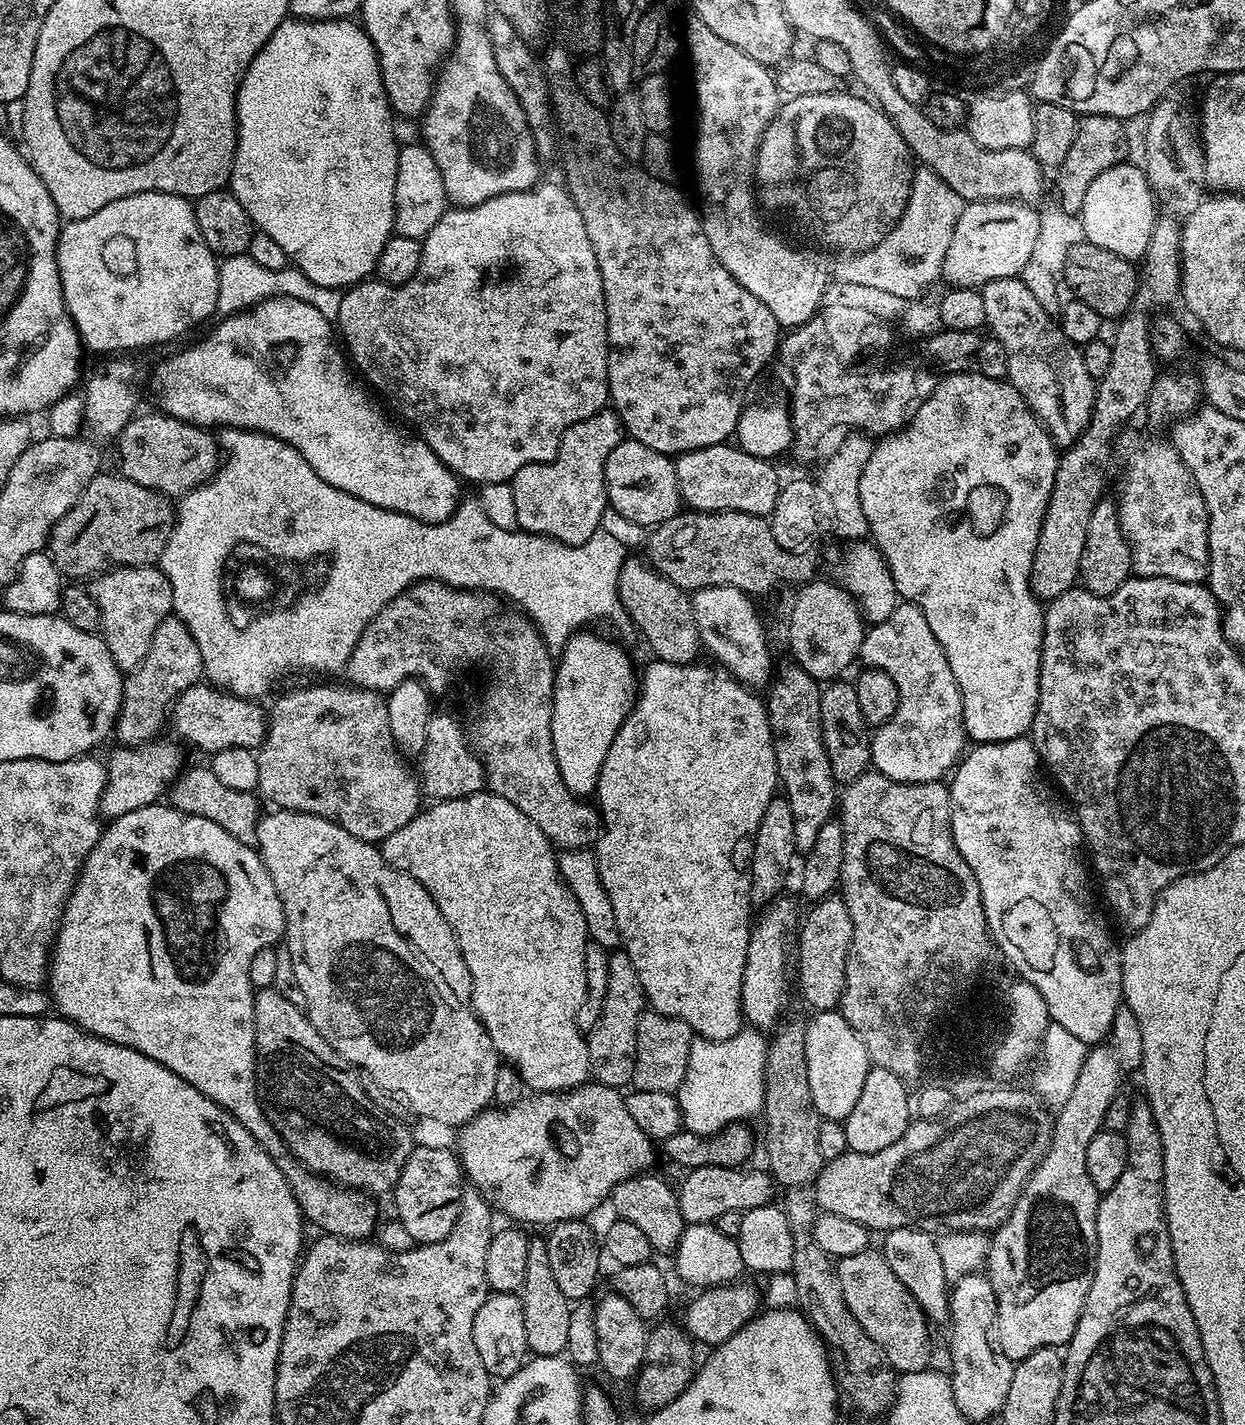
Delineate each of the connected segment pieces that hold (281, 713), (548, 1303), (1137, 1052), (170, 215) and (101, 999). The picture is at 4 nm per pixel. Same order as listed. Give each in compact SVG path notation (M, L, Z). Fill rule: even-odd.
M341 682L341 684L312 684L309 688L296 688L293 692L278 697L272 704L272 712L270 708L268 734L256 752L256 761L258 762L258 792L265 801L268 799L272 806L285 812L305 812L314 814L318 818L326 818L330 822L342 826L342 830L346 830L346 834L354 834L354 838L365 840L368 844L379 845L386 838L390 838L390 834L394 834L394 830L402 830L402 826L406 826L406 822L413 820L422 811L420 781L417 773L413 769L412 772L408 769L409 761L394 742L394 734L390 734L388 701L379 692L371 692L365 688L357 688Z
M536 1238L528 1241L526 1258L526 1282L522 1282L519 1293L522 1302L522 1318L526 1322L526 1342L532 1356L559 1356L564 1352L566 1337L570 1331L570 1314L573 1305L562 1294L554 1273L550 1270L550 1254L547 1243Z
M1121 1006L1114 1014L1108 1036L1099 1044L1089 1047L1080 1061L1074 1091L1066 1106L1055 1113L1048 1153L1030 1174L1006 1222L1002 1222L991 1233L987 1245L986 1275L994 1286L996 1295L994 1340L999 1351L1009 1356L1013 1362L1025 1360L1034 1354L1034 1350L1059 1349L1072 1341L1096 1269L1096 1215L1102 1195L1094 1182L1090 1182L1090 1174L1086 1170L1086 1146L1090 1146L1090 1138L1094 1138L1094 1134L1102 1131L1110 1102L1115 1096L1121 1095L1120 1083L1123 1082L1124 1075L1132 1071L1135 1073L1141 1062L1142 1026L1138 1026L1134 1010Z
M139 192L133 196L126 198L118 198L118 202L110 202L110 206L102 206L102 210L94 210L94 214L90 214L90 218L78 218L77 220L67 221L61 227L60 237L56 243L56 262L58 264L58 274L60 275L60 282L62 284L62 294L64 295L64 304L68 307L70 318L75 322L76 328L80 332L80 339L83 347L88 348L92 352L108 352L104 354L120 354L125 350L132 350L128 348L148 348L151 344L168 344L171 340L179 338L183 332L188 332L191 328L199 326L203 320L208 320L214 316L216 312L216 303L218 302L218 278L220 277L220 266L218 257L210 250L210 246L206 246L206 238L202 238L202 230L198 230L198 218L196 217L196 210L193 201L186 196L179 196L178 194L166 194L165 192Z
M164 802L147 804L144 808L130 810L130 814L122 814L111 821L112 824L103 829L94 850L84 860L84 866L80 870L80 877L76 879L76 885L68 899L68 905L64 908L64 916L60 920L60 929L56 931L56 942L50 953L50 967L46 981L47 991L50 993L51 1003L55 1011L65 1020L71 1020L84 1031L100 1040L109 1040L112 1044L121 1044L130 1050L138 1050L146 1054L154 1062L166 1066L178 1078L190 1082L194 1090L206 1094L218 1106L222 1106L235 1120L242 1122L246 1130L250 1130L252 1137L270 1154L274 1166L282 1170L282 1178L286 1178L286 1186L294 1194L300 1211L303 1212L305 1221L312 1224L321 1233L330 1236L341 1236L347 1240L368 1240L377 1231L380 1212L371 1195L360 1192L357 1188L345 1188L343 1184L333 1184L331 1180L323 1176L309 1172L308 1168L284 1144L284 1139L274 1130L274 1126L266 1118L264 1107L260 1105L260 1092L256 1088L256 1027L254 1026L254 989L250 978L250 961L258 950L279 945L285 939L284 935L284 907L280 901L278 890L266 870L266 866L260 860L259 851L253 845L238 842L231 834L226 834L222 826L210 822L210 818L202 818L194 814L179 812L174 807Z

